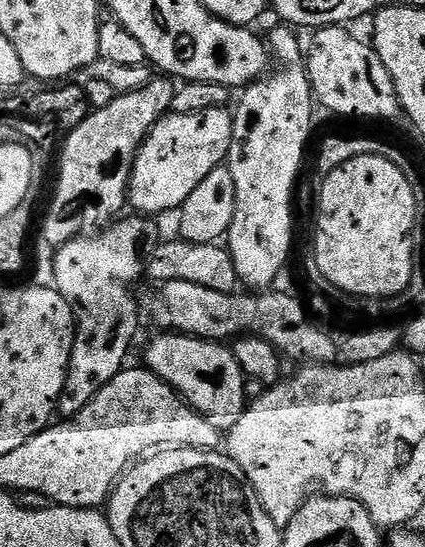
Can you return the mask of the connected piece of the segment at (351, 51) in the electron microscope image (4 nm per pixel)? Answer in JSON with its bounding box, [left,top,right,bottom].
[307,25,402,121]

